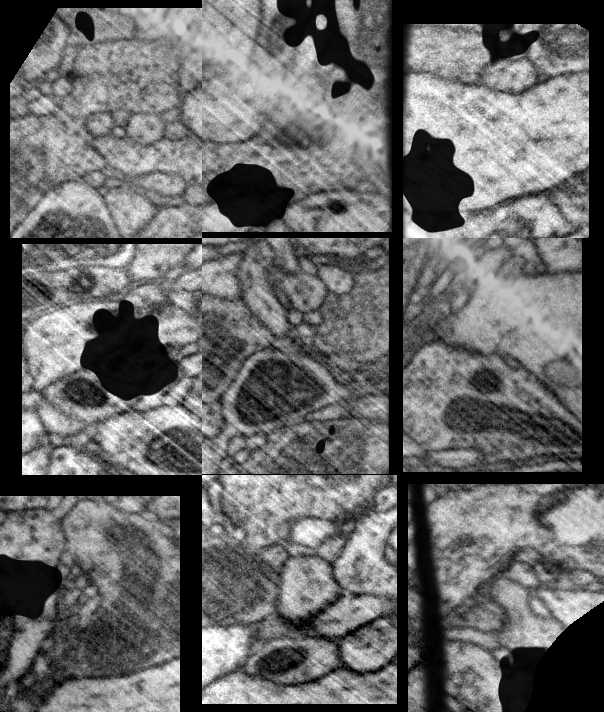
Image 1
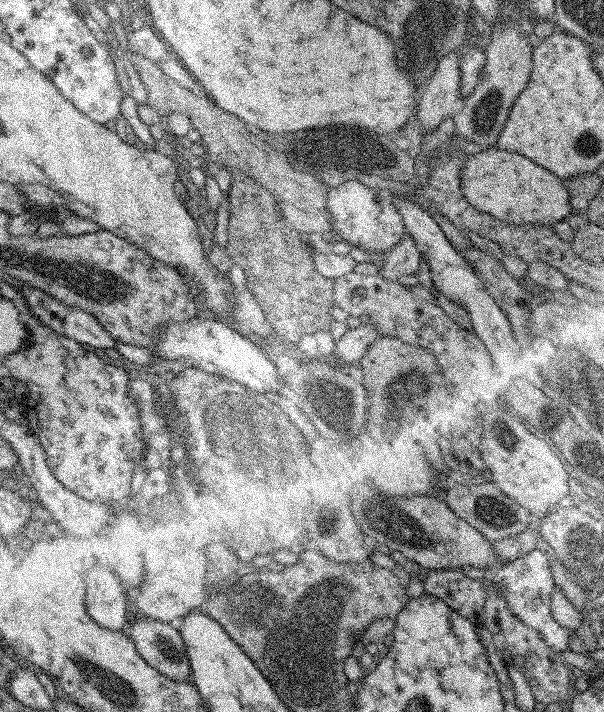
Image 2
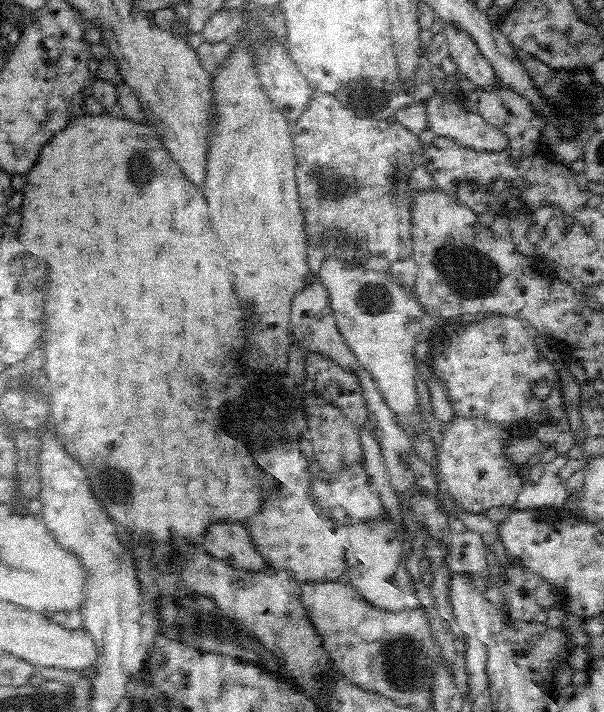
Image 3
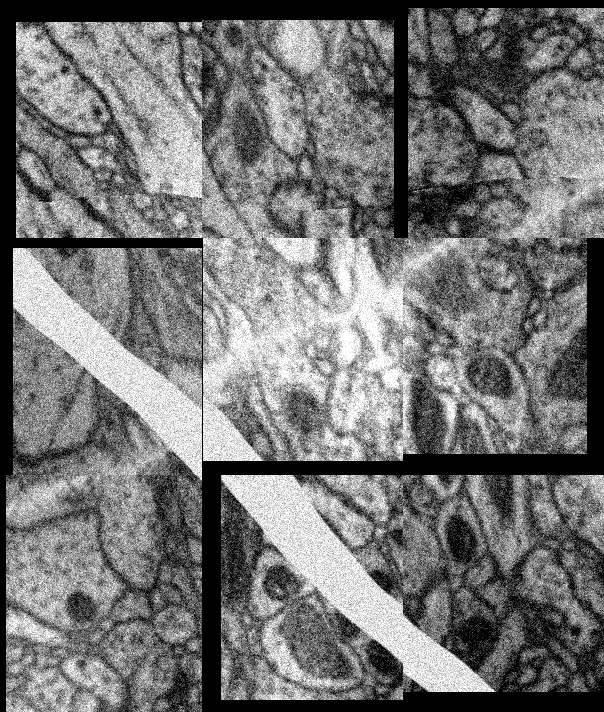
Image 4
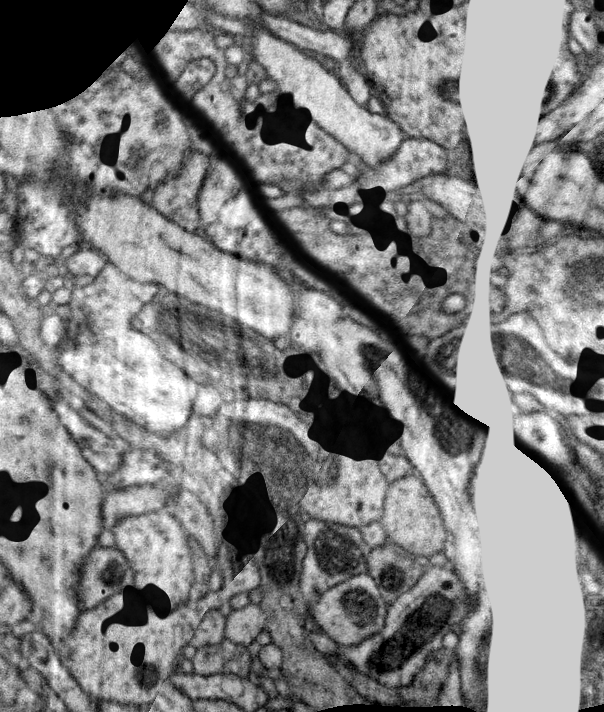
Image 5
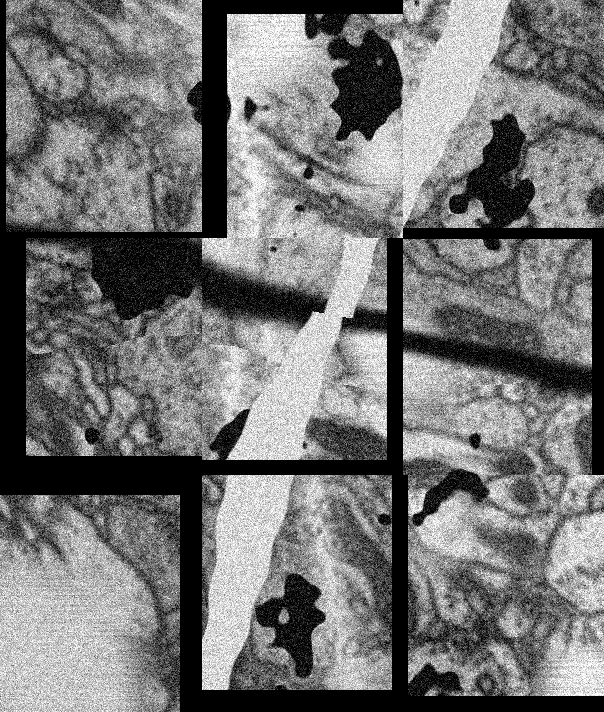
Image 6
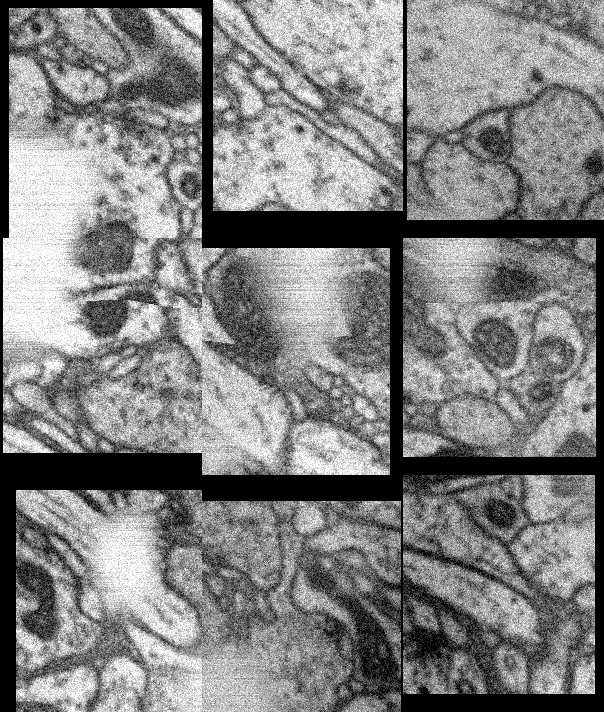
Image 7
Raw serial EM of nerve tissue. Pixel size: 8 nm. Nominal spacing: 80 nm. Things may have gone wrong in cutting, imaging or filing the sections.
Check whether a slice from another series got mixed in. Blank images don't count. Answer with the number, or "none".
3

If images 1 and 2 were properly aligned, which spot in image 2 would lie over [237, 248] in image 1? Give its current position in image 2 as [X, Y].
[433, 294]

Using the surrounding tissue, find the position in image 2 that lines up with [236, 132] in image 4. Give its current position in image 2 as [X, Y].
[91, 270]

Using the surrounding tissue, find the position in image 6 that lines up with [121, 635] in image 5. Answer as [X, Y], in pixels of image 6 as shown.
[558, 172]

